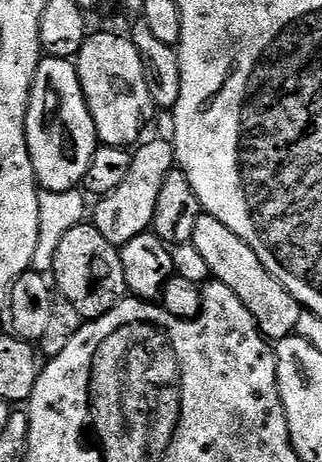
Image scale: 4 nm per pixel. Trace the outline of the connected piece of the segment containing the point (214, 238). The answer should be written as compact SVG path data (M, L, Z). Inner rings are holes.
M201 214L194 226L192 245L208 263L211 279L222 282L222 286L230 286L230 290L238 294L238 302L242 302L242 306L250 310L260 333L269 341L285 340L299 329L302 309L294 294L290 294L290 290L286 290L286 286L282 286L282 282L278 282L278 278L274 278L274 274L266 270L266 266L262 266L258 254L254 254L254 250L250 250L250 246L246 246L246 242L242 242L242 238L234 234L234 230L222 226L218 218Z

